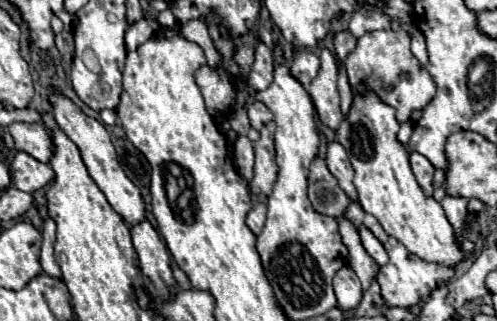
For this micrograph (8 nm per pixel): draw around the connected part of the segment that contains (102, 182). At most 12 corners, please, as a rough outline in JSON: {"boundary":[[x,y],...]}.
{"boundary":[[52,97],[60,129],[90,177],[128,223],[142,221],[140,189],[126,177],[110,133],[70,99]]}

